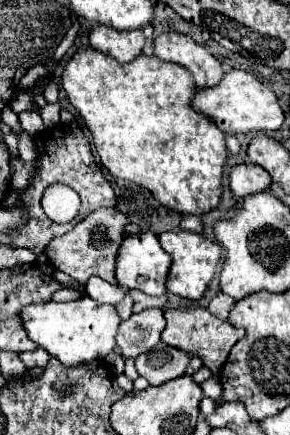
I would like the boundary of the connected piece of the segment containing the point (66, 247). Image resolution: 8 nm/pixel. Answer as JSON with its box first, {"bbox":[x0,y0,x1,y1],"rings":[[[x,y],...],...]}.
{"bbox":[45,207,127,285],"rings":[[[115,207],[97,209],[89,217],[85,217],[81,223],[77,223],[71,231],[53,239],[47,245],[45,255],[49,257],[51,265],[57,271],[67,273],[69,277],[79,281],[81,285],[85,285],[87,279],[93,275],[115,285],[117,281],[115,281],[115,273],[113,273],[113,261],[117,257],[117,245],[121,243],[121,237],[125,233],[125,229],[123,229],[125,223],[127,223],[127,217],[119,209],[115,209]]]}

